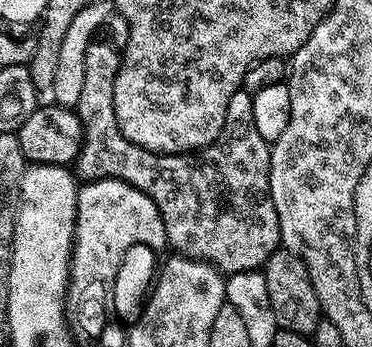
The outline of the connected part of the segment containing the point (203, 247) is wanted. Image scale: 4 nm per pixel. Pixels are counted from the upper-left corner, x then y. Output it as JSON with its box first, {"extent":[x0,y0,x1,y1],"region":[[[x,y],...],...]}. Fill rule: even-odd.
{"extent":[74,36,281,276],"region":[[[104,36],[92,41],[84,53],[82,92],[74,103],[74,113],[80,118],[82,127],[80,153],[74,161],[75,173],[84,180],[117,178],[150,196],[162,216],[167,245],[172,245],[177,255],[209,262],[225,276],[247,270],[260,270],[265,260],[274,251],[281,249],[281,245],[278,212],[270,196],[272,151],[270,143],[262,140],[262,136],[258,136],[258,128],[254,128],[252,95],[241,88],[234,92],[234,96],[230,96],[222,132],[206,148],[191,154],[155,154],[126,140],[116,124],[112,92],[114,76],[118,76],[121,53],[121,47],[107,42]]]}

